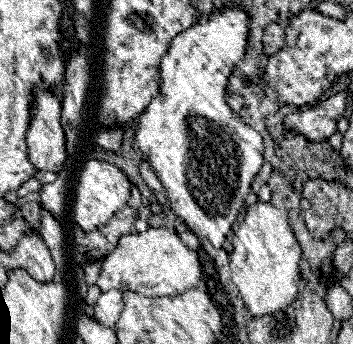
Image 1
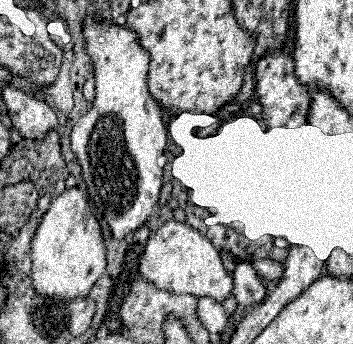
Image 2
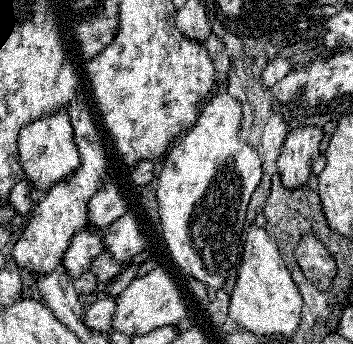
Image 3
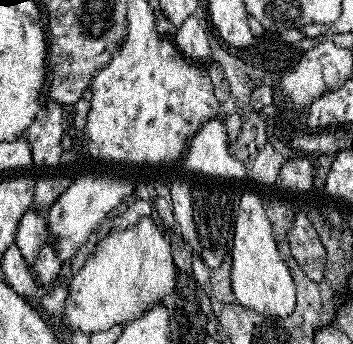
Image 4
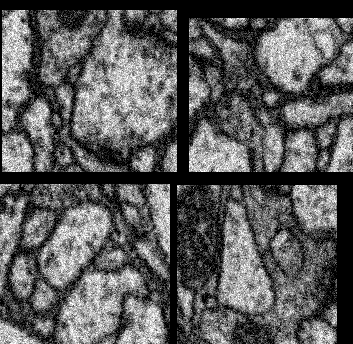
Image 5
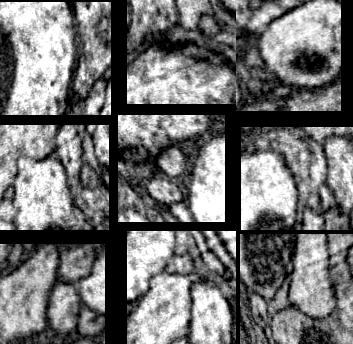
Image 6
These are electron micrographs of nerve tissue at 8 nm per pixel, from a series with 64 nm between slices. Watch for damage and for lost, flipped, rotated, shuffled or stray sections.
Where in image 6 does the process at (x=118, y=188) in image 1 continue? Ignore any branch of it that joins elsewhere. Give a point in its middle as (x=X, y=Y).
(x=147, y=246)

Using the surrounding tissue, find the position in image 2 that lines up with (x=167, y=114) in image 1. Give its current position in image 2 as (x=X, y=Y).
(x=141, y=108)

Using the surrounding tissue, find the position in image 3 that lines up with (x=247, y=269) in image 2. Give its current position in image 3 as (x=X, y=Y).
(x=110, y=292)

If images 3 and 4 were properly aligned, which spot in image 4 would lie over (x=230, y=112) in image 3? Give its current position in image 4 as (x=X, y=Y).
(x=226, y=123)

